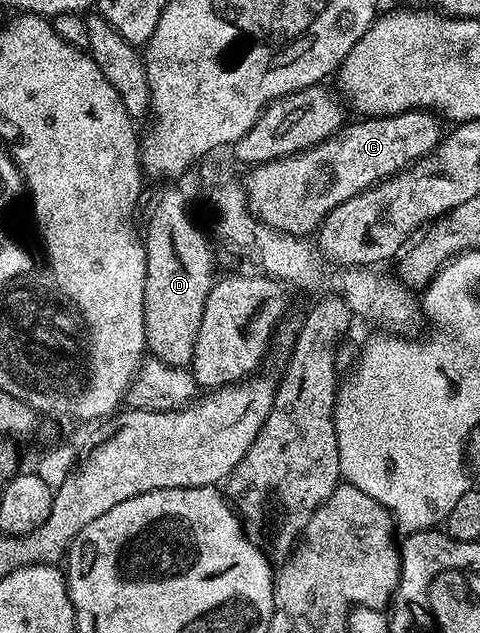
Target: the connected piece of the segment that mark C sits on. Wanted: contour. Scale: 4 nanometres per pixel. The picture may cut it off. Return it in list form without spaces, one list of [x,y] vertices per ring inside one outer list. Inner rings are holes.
[[[409,110],[396,116],[354,121],[358,122],[351,121],[334,137],[303,150],[301,154],[277,158],[263,166],[253,167],[246,180],[244,178],[244,187],[254,217],[265,226],[281,230],[283,234],[313,235],[326,221],[326,215],[330,210],[432,154],[444,134],[444,130],[438,127],[439,119],[429,110]]]

